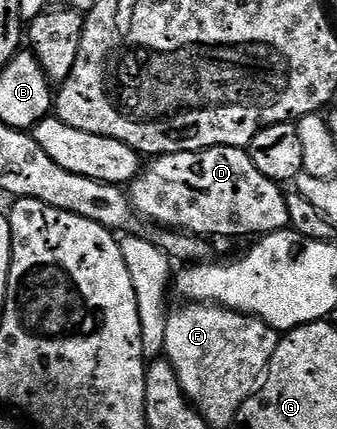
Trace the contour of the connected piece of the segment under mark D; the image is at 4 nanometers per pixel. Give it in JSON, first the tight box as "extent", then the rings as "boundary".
{"extent":[127,148,289,238],"boundary":[[[204,148],[202,152],[172,152],[150,159],[128,185],[127,195],[138,217],[146,216],[154,225],[189,232],[193,236],[260,238],[289,228],[289,211],[282,185],[259,174],[244,148]]]}

